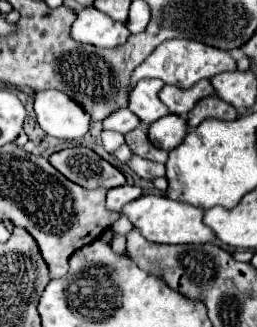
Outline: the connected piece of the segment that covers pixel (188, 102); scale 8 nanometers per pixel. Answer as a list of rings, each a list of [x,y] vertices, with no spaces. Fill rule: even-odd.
[[[200,80],[198,84],[194,84],[188,90],[182,90],[182,88],[176,88],[176,86],[164,86],[160,90],[160,100],[168,106],[168,110],[172,114],[186,116],[198,100],[202,100],[204,96],[210,96],[210,94],[214,94],[212,84],[208,80]]]

